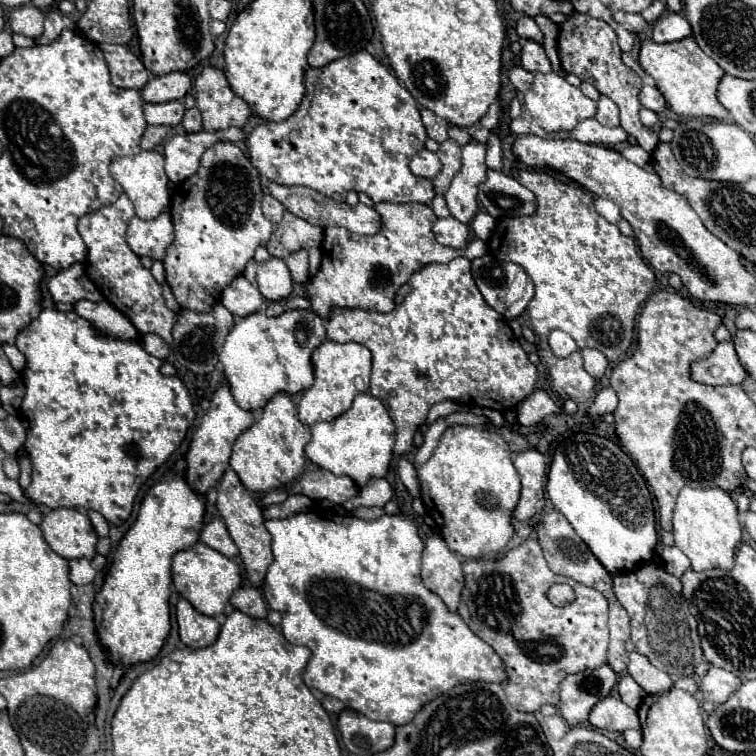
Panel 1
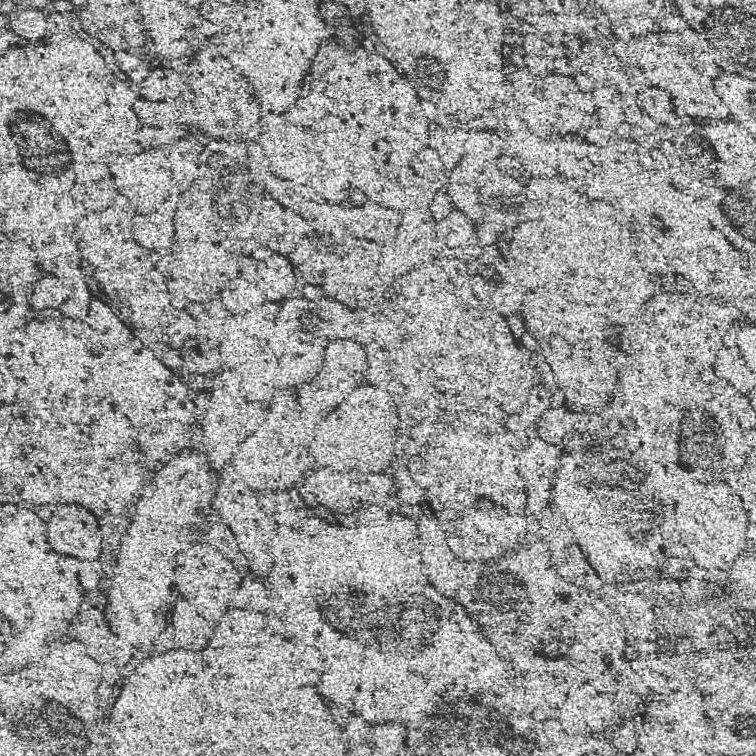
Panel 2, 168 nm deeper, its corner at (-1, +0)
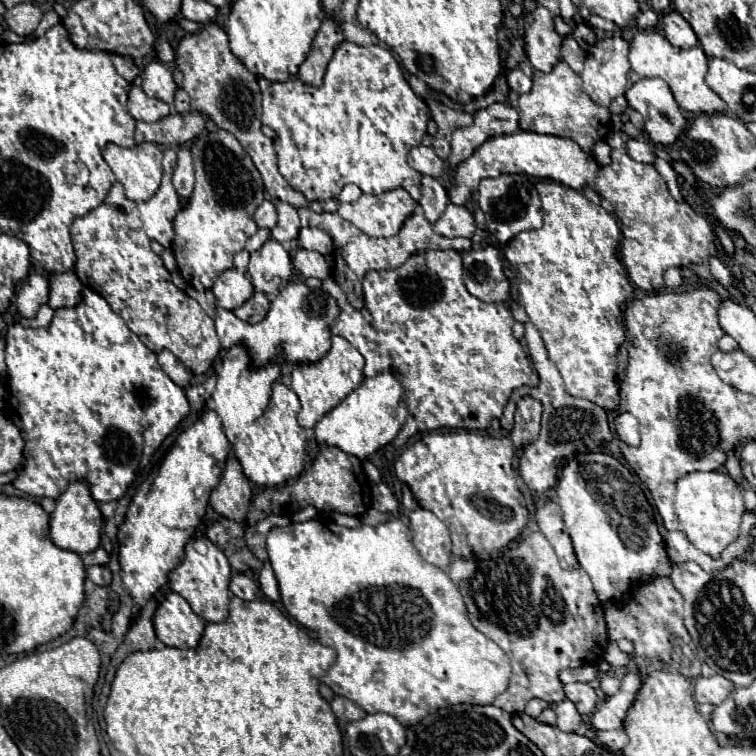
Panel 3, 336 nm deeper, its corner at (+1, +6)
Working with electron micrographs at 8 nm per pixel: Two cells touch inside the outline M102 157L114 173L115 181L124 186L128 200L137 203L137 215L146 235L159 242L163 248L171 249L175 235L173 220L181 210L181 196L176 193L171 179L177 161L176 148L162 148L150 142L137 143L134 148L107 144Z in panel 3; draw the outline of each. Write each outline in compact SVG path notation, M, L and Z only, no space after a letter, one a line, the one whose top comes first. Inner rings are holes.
M150 142L137 143L134 148L121 148L117 144L107 144L102 157L108 163L115 181L124 186L125 195L134 203L147 202L156 194L163 178L162 160L164 148Z
M164 148L163 178L158 191L147 202L137 203L137 215L144 232L165 249L171 249L175 235L173 220L181 210L181 196L176 193L171 179L176 161L176 148Z

